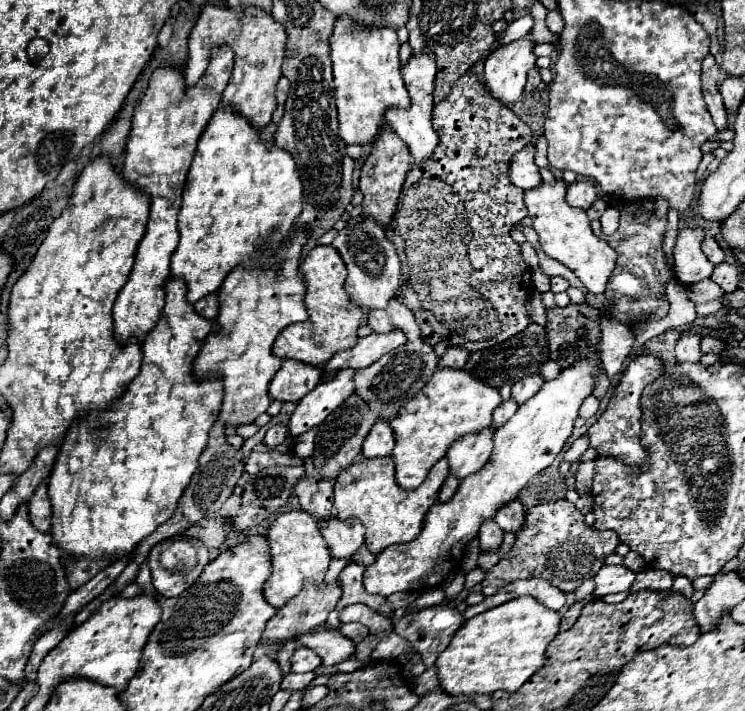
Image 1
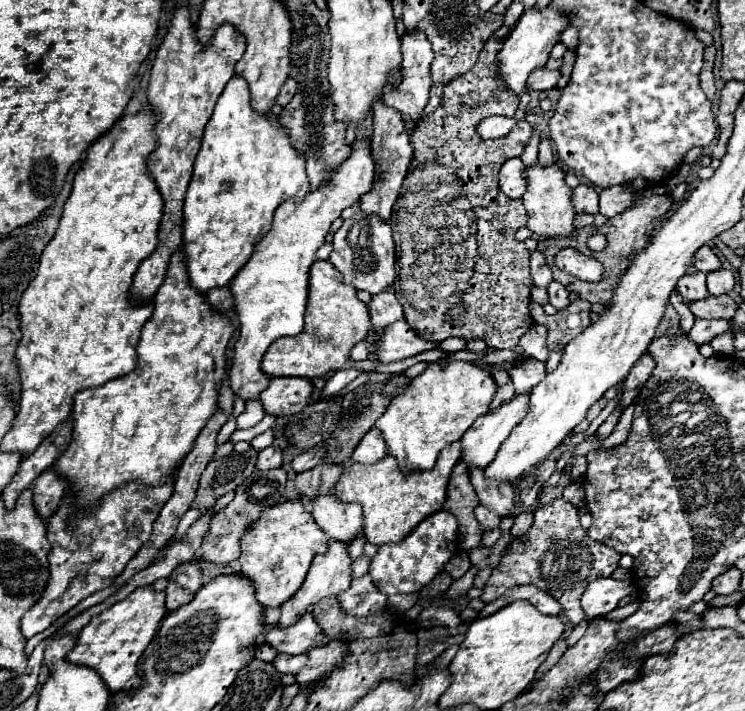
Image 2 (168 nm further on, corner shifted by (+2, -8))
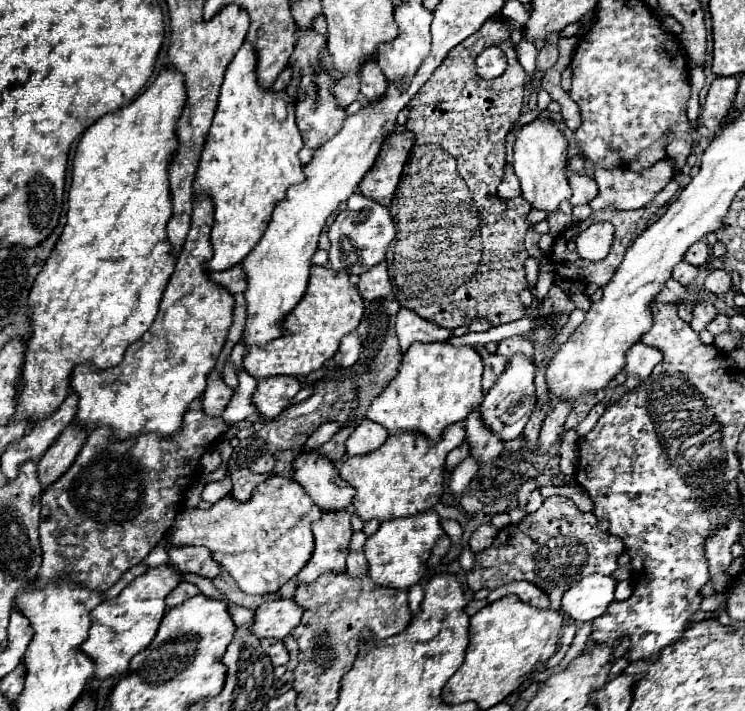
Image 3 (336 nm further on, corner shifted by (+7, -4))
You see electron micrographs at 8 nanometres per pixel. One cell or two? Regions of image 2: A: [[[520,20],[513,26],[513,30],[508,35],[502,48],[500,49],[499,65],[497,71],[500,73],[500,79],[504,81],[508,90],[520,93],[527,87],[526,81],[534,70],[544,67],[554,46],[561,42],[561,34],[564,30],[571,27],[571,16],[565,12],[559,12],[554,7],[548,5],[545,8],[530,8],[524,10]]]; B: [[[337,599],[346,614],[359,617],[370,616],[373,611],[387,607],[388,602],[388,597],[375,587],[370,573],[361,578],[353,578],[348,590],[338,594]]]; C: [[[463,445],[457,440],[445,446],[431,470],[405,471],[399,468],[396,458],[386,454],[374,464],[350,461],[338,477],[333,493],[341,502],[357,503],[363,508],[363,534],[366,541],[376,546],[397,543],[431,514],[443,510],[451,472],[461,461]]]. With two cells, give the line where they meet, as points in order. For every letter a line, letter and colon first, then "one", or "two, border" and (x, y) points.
A: one
B: one
C: one

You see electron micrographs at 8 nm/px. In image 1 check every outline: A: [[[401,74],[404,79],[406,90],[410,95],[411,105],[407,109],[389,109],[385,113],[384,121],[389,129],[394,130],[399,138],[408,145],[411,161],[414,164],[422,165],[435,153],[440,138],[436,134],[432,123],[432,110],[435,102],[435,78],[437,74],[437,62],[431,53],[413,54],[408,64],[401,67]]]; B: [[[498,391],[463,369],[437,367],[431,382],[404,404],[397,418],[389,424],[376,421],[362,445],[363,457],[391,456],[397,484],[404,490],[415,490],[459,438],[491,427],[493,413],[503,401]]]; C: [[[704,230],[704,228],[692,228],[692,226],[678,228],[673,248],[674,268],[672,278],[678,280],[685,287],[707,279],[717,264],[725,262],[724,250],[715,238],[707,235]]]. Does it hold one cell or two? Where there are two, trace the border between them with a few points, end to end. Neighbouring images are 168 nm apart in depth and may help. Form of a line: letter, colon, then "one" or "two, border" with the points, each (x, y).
A: one
B: two, border (389, 423), (394, 434), (391, 455)
C: two, border (707, 235), (701, 242), (701, 251), (714, 267)

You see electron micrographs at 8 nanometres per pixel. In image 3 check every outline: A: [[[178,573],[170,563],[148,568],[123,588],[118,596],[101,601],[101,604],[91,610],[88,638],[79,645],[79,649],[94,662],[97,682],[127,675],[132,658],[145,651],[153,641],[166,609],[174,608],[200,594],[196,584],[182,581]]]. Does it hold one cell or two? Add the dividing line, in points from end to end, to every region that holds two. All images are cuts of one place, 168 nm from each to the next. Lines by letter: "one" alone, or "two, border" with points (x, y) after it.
A: two, border (181, 580), (164, 598), (163, 601), (166, 608)

